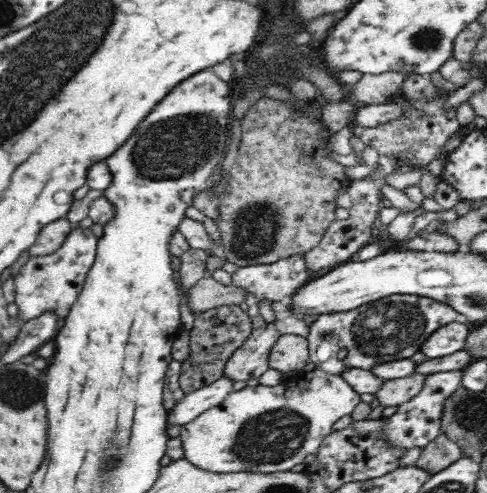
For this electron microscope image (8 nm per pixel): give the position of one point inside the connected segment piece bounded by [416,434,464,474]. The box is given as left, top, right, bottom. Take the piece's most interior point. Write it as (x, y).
(438, 455)

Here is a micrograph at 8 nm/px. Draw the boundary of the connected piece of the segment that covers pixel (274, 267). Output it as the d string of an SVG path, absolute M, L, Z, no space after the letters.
M306 253L289 256L274 264L238 267L231 276L234 285L251 292L260 301L283 303L312 279L306 265Z

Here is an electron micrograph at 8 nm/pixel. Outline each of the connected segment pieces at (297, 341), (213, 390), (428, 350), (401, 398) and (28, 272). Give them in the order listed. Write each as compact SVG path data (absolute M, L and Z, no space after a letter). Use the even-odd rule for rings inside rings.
M282 335L270 350L267 358L270 368L283 373L300 373L307 370L309 362L309 342L303 336Z
M222 376L208 386L185 394L167 411L168 428L184 427L206 410L218 406L232 392L233 383L229 378Z
M456 321L435 330L420 346L419 352L429 359L437 359L463 350L468 327Z
M412 374L404 378L385 380L373 394L378 404L383 407L394 407L404 404L421 391L424 374Z
M79 227L71 230L62 246L53 253L44 256L31 255L14 277L15 299L13 304L17 306L17 319L20 322L25 323L42 314L55 314L55 317L60 320L68 316L82 290L89 268L95 261L98 239L90 228Z

